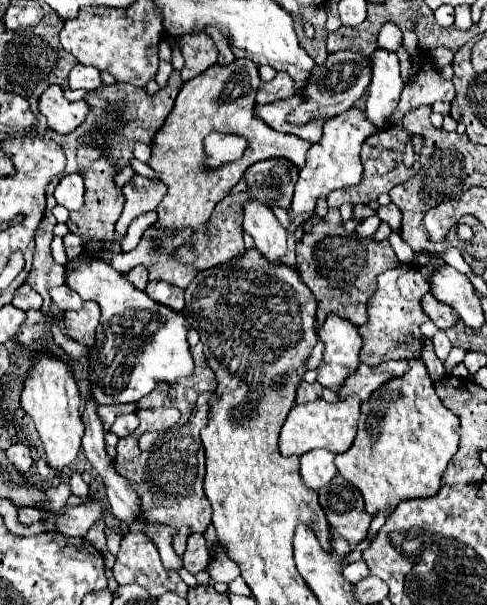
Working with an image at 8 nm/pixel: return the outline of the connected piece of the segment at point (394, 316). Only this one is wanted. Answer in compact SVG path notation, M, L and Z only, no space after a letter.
M400 265L396 269L378 275L378 289L368 303L368 323L358 327L364 339L362 363L380 365L390 359L420 359L422 355L422 333L420 325L428 321L420 307L422 295L429 291L428 282L414 265Z

